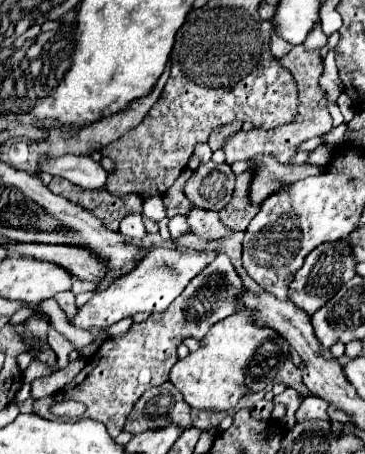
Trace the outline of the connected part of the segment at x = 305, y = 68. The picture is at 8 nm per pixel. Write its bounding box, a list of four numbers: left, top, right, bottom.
[223,45,331,165]

